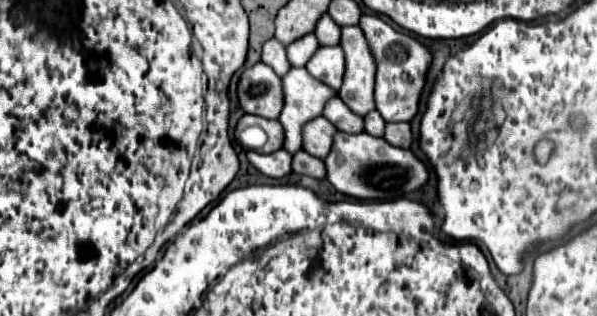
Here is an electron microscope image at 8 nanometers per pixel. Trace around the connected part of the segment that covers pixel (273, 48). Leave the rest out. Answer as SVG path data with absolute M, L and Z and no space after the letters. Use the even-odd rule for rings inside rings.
M270 38L266 44L264 44L264 50L262 50L262 60L272 66L272 70L282 78L292 66L286 58L286 46L282 42L276 42L276 38Z

